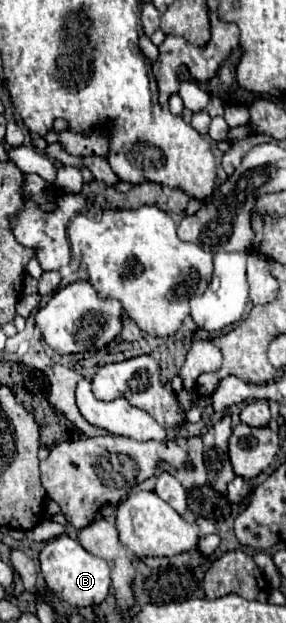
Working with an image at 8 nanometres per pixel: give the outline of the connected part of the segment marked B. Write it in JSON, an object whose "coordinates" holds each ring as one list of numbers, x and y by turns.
{"coordinates":[[62,534,54,540,48,540,40,552,40,570,46,580,46,586,66,600,70,606,94,606,106,600,110,592,110,568,102,558,86,552,78,540]]}

